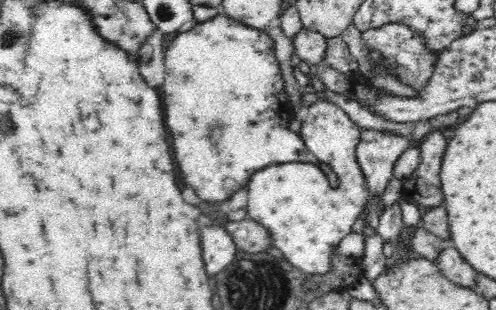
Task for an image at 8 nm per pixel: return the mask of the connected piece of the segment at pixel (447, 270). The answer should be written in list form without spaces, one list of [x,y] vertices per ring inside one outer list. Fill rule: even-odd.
[[[449,245],[441,253],[436,264],[440,272],[450,282],[474,290],[474,286],[476,286],[476,272],[472,270],[472,266],[468,266],[468,262],[462,260],[462,256],[458,254],[458,250],[454,250]]]

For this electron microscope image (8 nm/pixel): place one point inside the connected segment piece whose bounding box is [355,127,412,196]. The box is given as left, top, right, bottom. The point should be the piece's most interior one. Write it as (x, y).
(377, 151)

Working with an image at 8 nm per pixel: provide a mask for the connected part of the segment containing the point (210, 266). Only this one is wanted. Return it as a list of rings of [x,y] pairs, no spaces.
[[[219,223],[201,229],[201,248],[206,274],[214,276],[235,260],[237,248]]]

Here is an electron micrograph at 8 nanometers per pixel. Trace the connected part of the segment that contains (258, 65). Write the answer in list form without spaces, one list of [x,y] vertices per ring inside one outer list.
[[[227,15],[216,16],[210,22],[199,23],[198,26],[191,30],[178,33],[166,50],[164,62],[164,82],[161,84],[161,93],[164,94],[162,100],[164,106],[166,106],[164,108],[166,110],[166,126],[168,126],[170,136],[172,136],[174,158],[178,160],[184,184],[188,188],[192,188],[201,202],[207,204],[209,207],[217,206],[218,208],[220,204],[229,200],[235,192],[247,189],[247,184],[255,172],[270,165],[284,164],[285,162],[308,162],[308,158],[312,158],[312,154],[308,154],[309,150],[303,138],[289,127],[289,123],[296,111],[285,92],[285,80],[281,73],[280,63],[276,59],[274,40],[272,40],[271,35],[266,30],[245,26],[243,23],[229,18]]]

